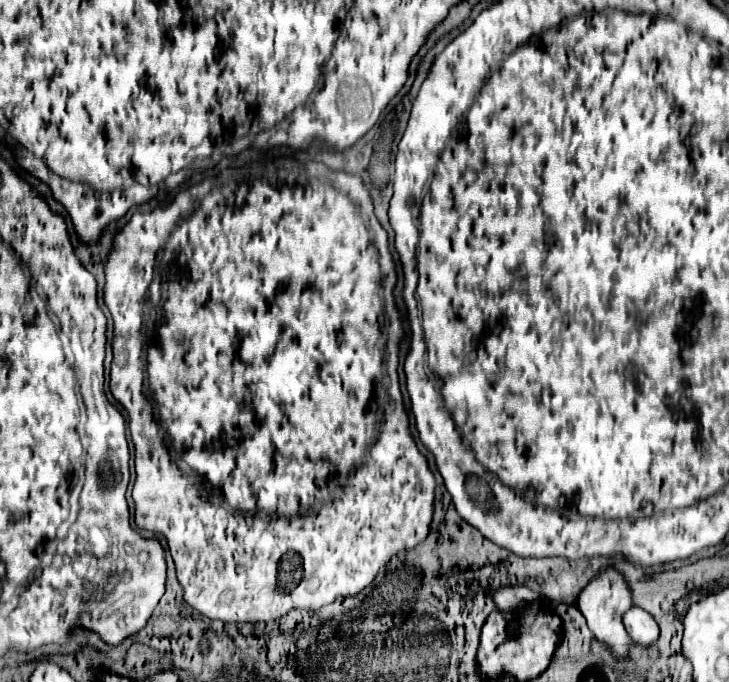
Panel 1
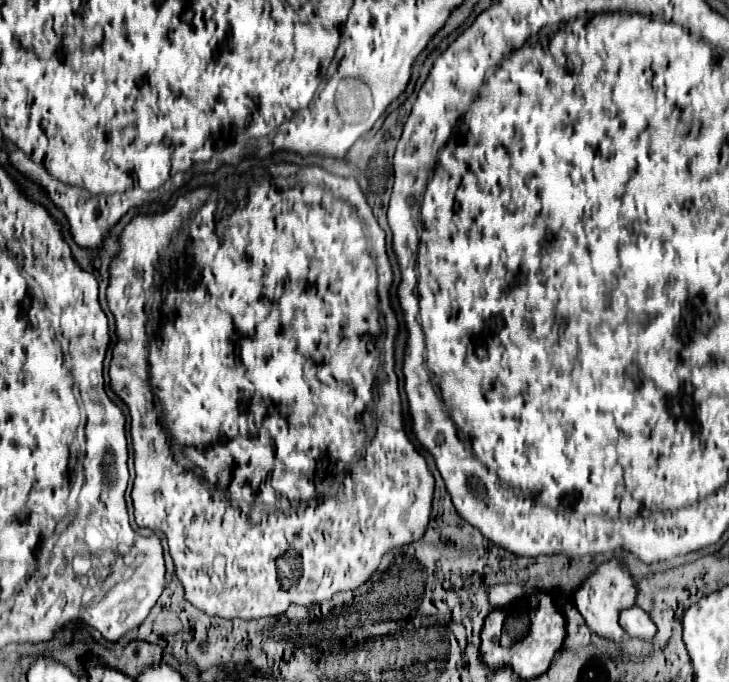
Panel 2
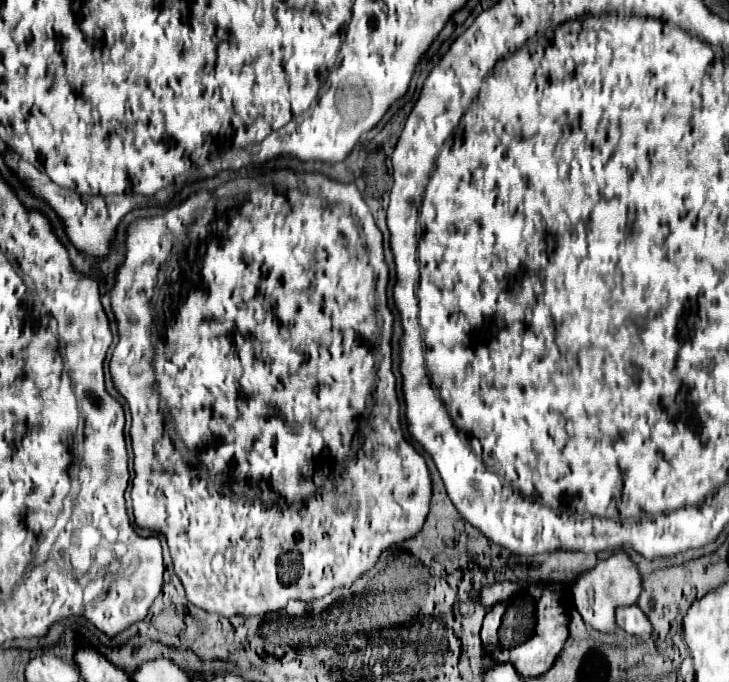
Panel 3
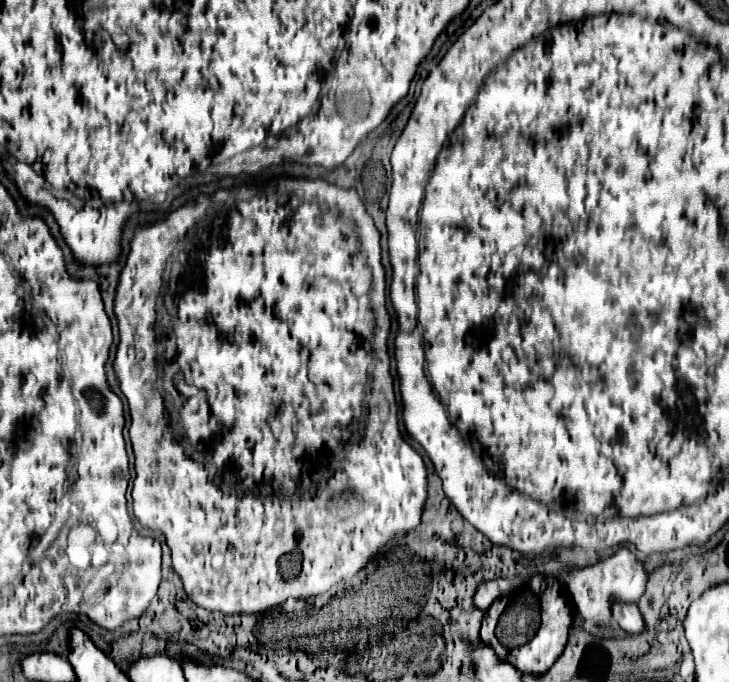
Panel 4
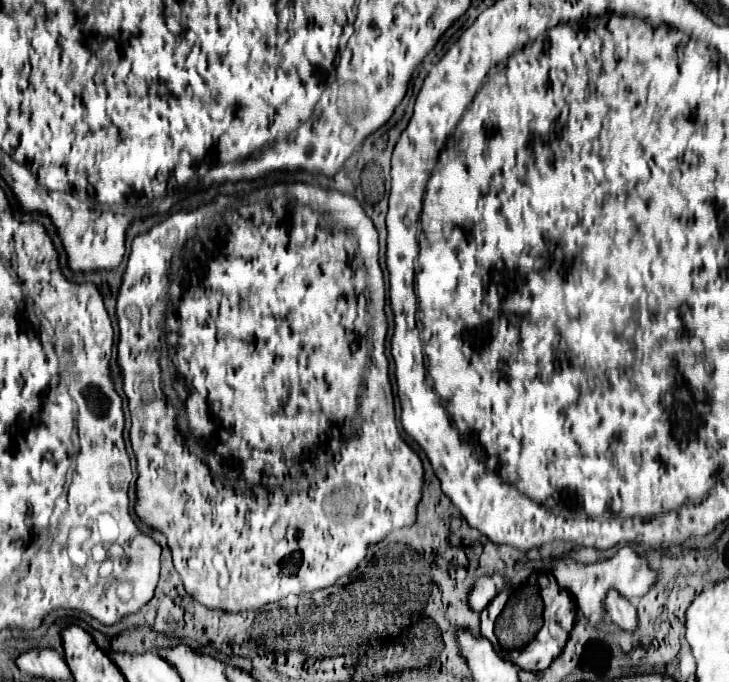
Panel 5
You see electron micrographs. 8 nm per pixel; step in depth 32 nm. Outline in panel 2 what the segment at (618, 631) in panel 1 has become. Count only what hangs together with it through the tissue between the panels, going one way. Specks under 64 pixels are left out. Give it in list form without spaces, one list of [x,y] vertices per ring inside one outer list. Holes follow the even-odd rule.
[[[614,556],[602,562],[586,580],[582,580],[582,584],[574,590],[572,598],[574,598],[574,606],[580,610],[592,632],[612,640],[622,640],[624,630],[618,624],[618,614],[620,610],[636,604],[636,580],[634,574],[628,568],[624,568],[622,558]]]

